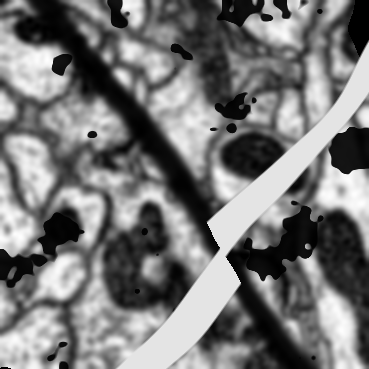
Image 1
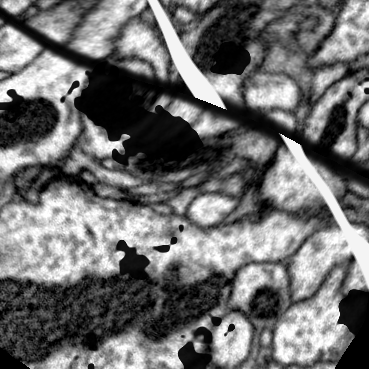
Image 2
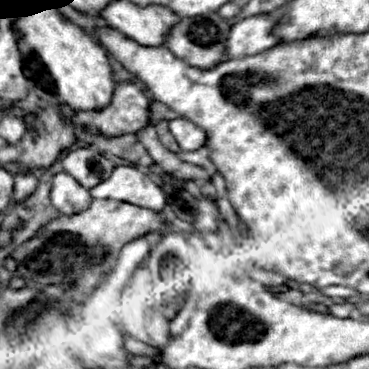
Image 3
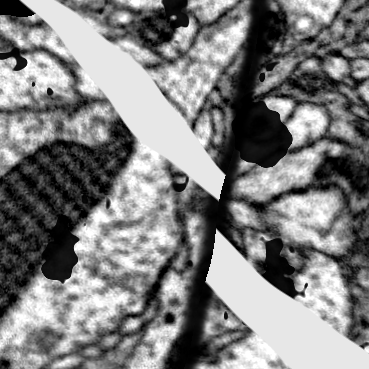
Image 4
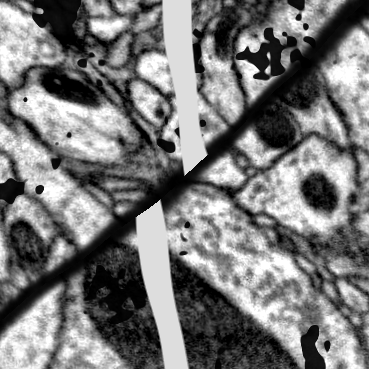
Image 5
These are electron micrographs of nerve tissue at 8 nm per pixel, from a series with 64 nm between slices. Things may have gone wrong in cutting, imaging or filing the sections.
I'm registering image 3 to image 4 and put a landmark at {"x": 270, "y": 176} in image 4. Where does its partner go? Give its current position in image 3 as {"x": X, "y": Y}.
{"x": 106, "y": 215}

